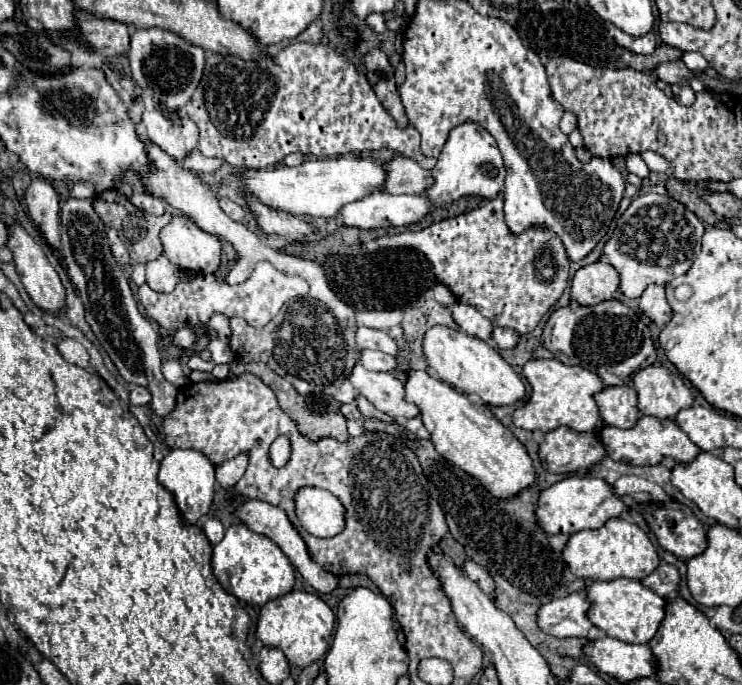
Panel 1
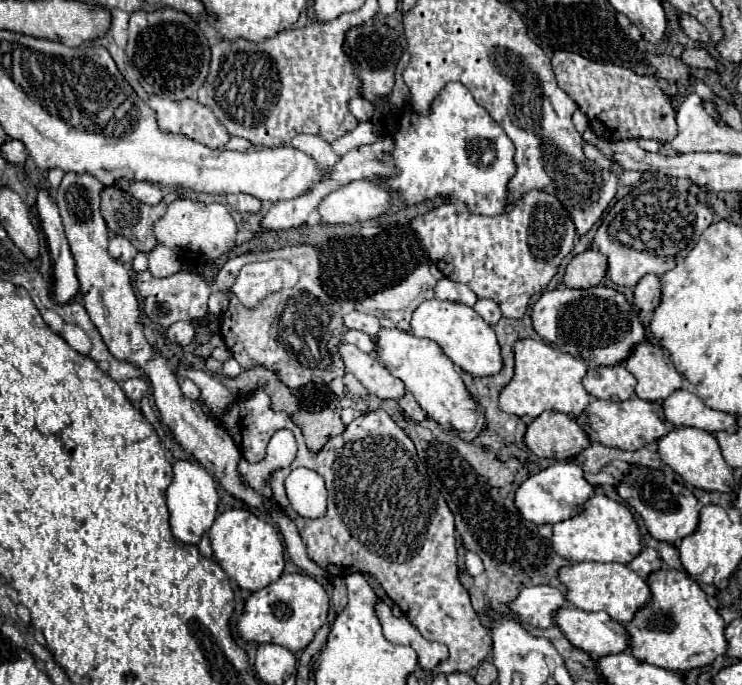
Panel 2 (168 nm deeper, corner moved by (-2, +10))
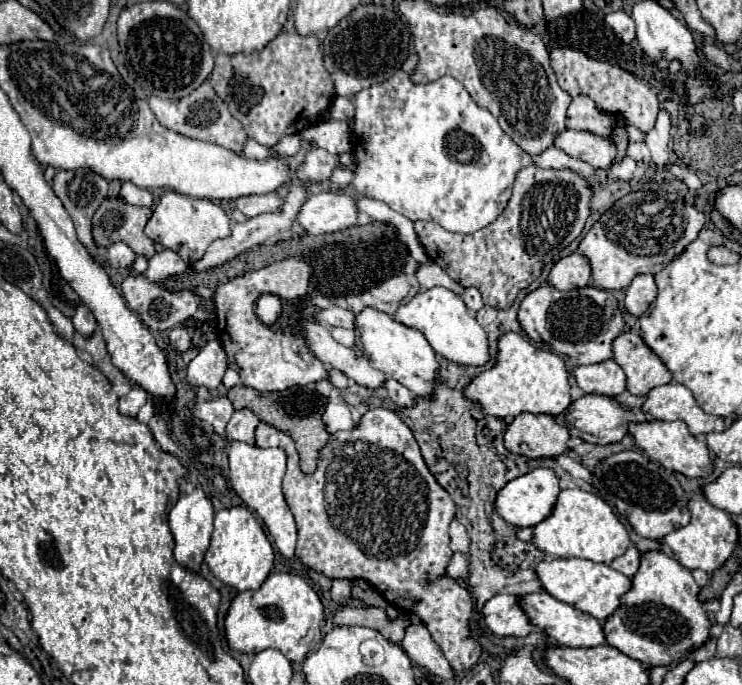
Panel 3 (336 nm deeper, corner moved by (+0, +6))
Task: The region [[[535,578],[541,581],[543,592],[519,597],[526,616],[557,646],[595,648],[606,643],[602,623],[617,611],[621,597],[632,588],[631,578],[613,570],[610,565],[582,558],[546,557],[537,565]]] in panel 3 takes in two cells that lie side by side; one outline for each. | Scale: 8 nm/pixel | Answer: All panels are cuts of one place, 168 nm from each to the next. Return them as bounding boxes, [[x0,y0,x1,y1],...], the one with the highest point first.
[[534,556,632,623],[519,591,606,648]]

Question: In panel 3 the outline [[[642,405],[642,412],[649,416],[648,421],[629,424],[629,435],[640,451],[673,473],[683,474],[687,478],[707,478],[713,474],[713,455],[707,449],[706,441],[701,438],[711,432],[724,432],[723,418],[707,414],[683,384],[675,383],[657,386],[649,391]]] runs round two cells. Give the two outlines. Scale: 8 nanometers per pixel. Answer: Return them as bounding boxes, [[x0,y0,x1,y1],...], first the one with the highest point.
[[642,383,724,437],[629,419,713,478]]

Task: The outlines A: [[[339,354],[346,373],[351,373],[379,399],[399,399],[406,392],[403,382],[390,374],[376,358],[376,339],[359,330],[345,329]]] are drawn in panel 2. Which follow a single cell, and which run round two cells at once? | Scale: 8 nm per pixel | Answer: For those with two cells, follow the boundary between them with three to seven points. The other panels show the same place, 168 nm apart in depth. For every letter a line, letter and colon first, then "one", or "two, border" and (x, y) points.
A: two, border (342, 342), (347, 341), (365, 352), (372, 352), (374, 354)

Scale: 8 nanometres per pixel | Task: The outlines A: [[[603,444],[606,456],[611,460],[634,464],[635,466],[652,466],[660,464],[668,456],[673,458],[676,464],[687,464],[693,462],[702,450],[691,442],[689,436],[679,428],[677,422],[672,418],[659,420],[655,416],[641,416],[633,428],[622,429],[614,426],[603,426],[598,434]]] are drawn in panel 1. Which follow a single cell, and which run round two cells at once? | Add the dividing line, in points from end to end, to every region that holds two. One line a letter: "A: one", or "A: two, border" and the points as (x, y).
A: one

